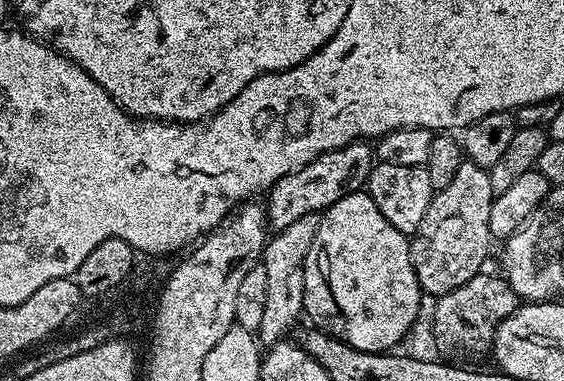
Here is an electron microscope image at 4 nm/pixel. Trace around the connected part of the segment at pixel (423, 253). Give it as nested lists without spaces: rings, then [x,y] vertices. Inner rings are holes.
[[[466,158],[457,166],[453,182],[432,195],[429,210],[425,210],[425,218],[421,218],[421,226],[417,226],[414,236],[410,237],[413,270],[426,295],[428,292],[431,298],[438,298],[449,294],[484,271],[483,263],[493,243],[489,210],[495,197],[495,191],[489,186],[487,169]]]

